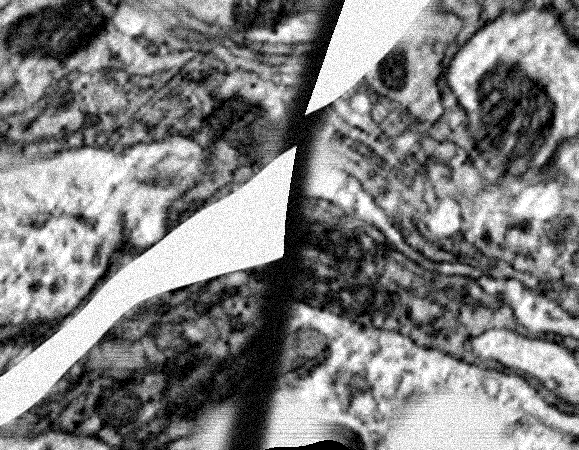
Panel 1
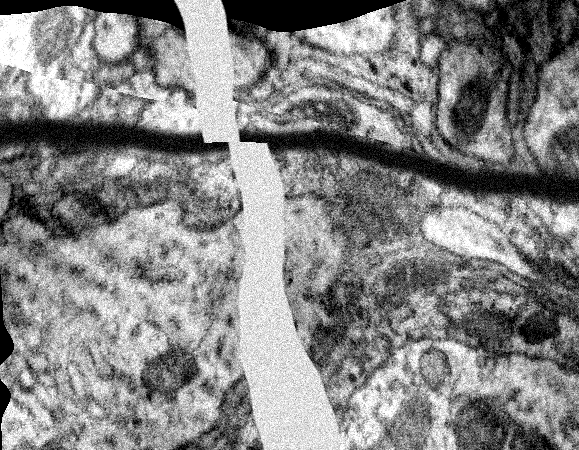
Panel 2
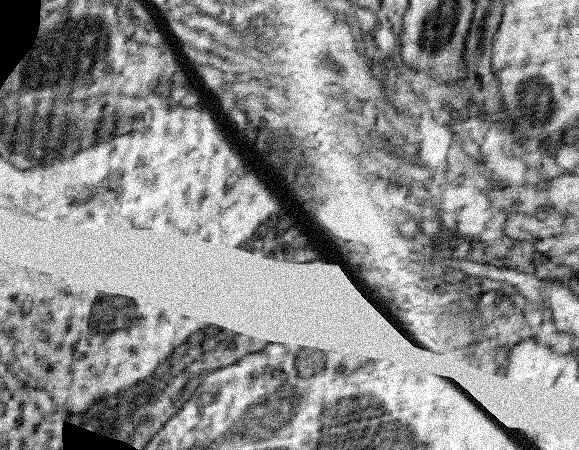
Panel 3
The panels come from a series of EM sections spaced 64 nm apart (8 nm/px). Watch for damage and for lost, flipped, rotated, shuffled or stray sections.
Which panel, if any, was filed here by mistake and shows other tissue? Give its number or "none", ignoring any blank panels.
none

